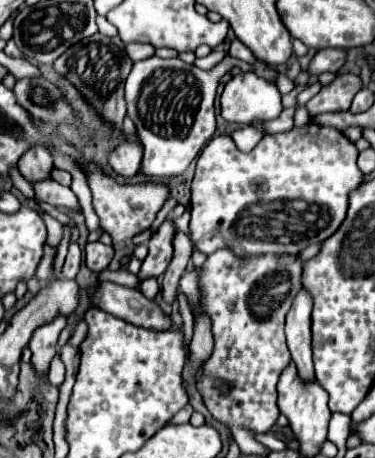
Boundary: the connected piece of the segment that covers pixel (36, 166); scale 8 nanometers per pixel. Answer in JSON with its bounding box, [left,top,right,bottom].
[18,145,52,181]

